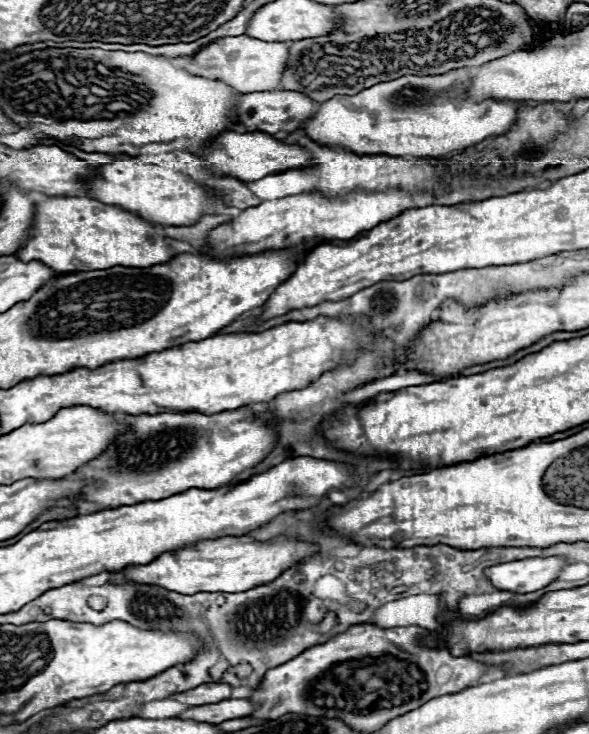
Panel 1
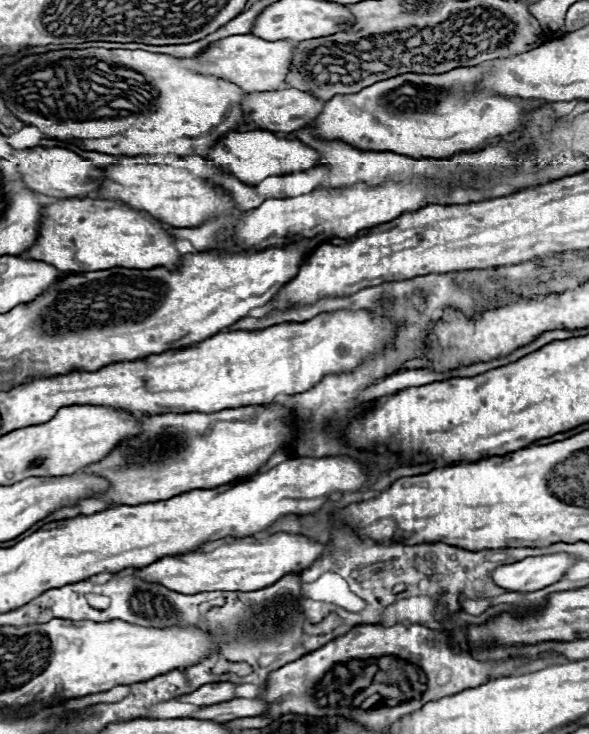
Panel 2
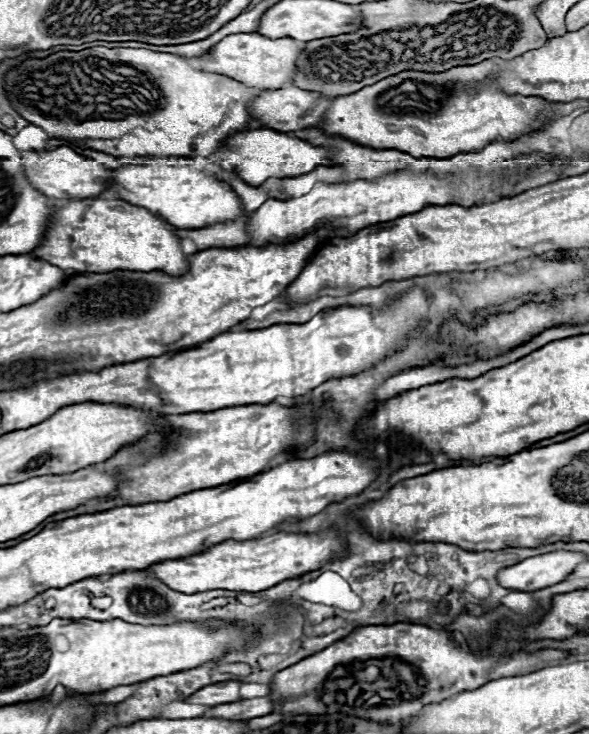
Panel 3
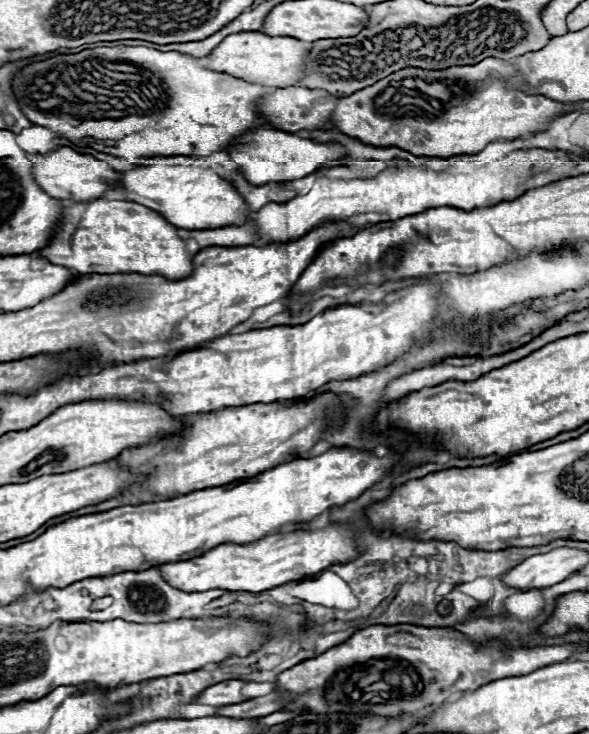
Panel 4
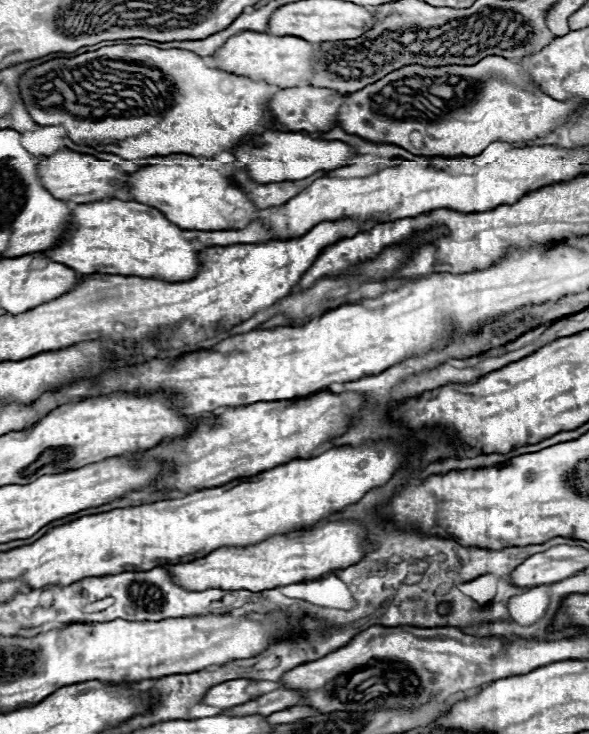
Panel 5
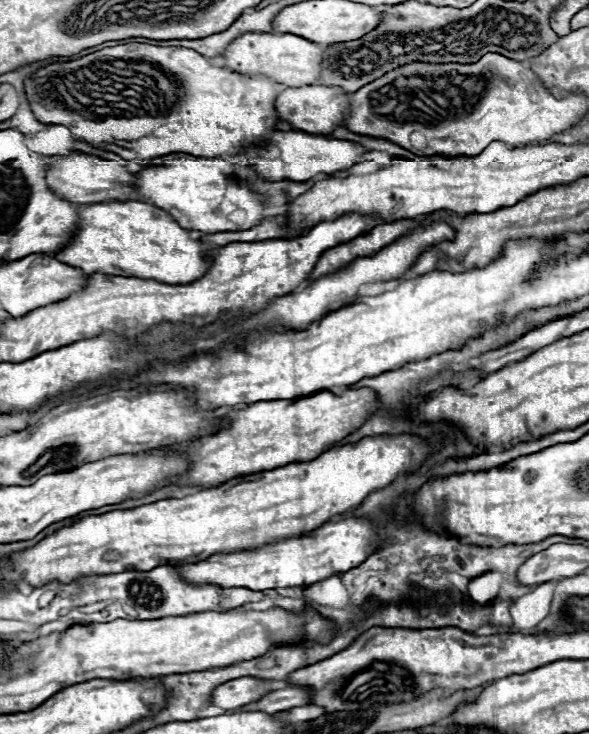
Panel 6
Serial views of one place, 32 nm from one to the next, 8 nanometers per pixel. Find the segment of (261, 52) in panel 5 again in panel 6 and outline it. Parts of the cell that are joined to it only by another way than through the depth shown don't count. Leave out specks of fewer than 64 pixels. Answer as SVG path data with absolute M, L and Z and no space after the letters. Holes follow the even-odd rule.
M246 32L228 44L228 48L216 58L216 64L226 66L228 70L238 70L238 74L262 74L290 88L290 86L308 86L310 82L316 82L320 74L322 54L324 46L314 44L296 34Z

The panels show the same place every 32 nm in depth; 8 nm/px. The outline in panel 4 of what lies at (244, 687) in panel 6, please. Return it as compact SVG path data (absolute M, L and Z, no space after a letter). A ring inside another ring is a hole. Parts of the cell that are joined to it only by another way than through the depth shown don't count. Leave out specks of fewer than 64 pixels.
M226 680L226 682L218 682L214 686L208 686L206 690L202 690L202 694L198 694L198 698L194 698L194 702L198 704L208 704L208 706L228 706L228 704L238 704L244 702L246 698L242 696L242 686L246 682L242 680Z

